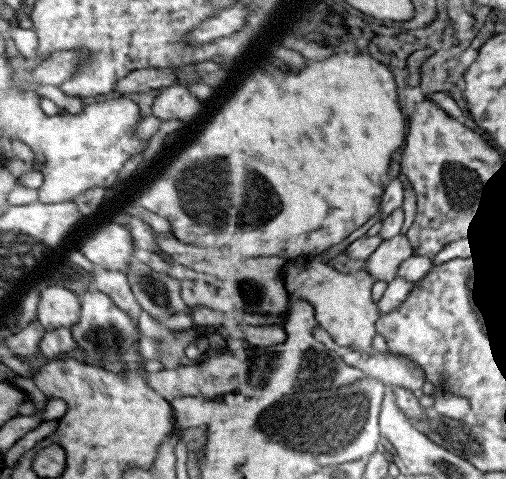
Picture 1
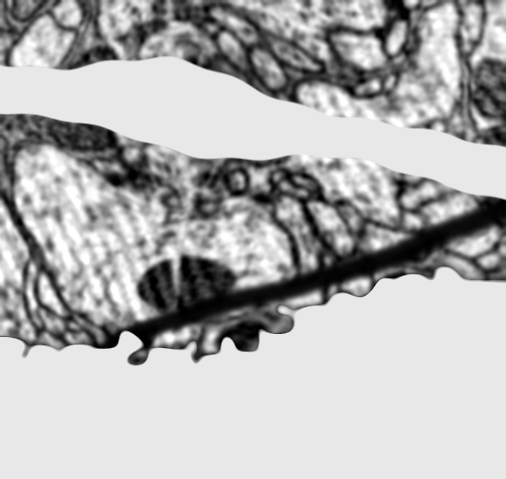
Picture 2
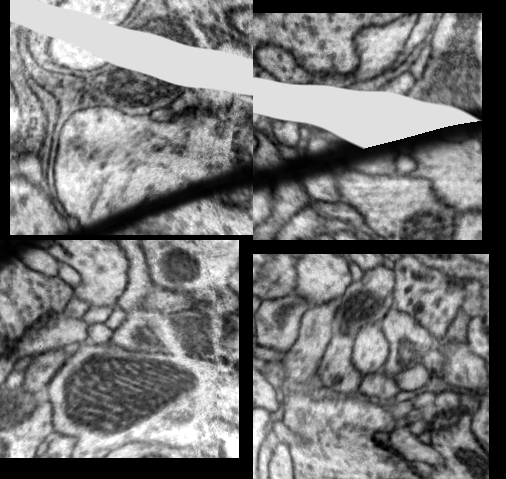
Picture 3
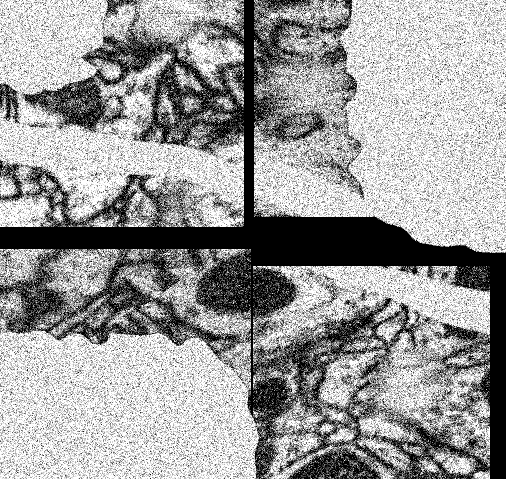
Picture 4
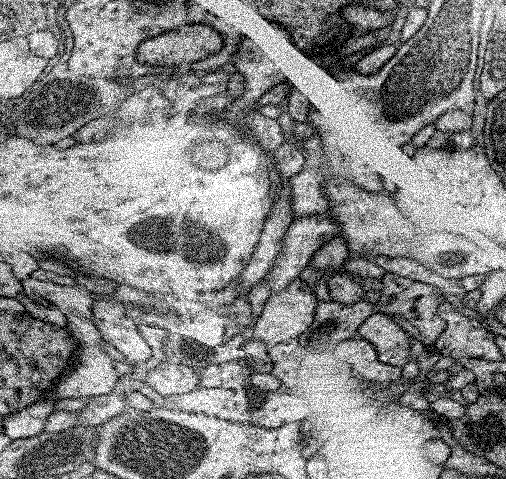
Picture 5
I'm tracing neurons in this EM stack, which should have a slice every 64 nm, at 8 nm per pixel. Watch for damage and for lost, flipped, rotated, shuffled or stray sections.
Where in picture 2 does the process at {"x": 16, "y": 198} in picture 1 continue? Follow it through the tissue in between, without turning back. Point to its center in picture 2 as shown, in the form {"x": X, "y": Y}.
{"x": 414, "y": 222}

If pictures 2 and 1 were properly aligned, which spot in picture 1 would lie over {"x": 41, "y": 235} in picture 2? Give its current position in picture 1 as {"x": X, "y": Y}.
{"x": 384, "y": 155}

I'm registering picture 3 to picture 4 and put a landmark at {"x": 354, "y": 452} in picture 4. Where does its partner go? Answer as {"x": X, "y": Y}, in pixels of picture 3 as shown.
{"x": 87, "y": 357}

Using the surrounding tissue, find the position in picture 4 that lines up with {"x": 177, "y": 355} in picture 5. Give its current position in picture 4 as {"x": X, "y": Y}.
{"x": 294, "y": 397}

